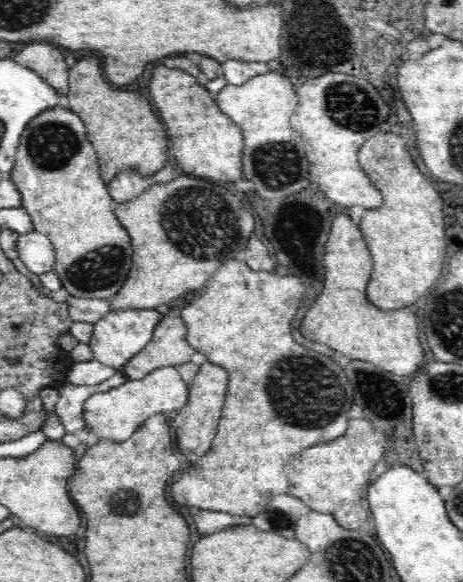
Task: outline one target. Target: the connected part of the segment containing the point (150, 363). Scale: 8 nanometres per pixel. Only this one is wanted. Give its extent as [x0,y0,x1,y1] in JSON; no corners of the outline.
[122,312,195,381]

